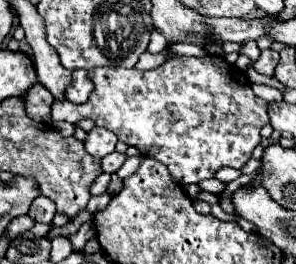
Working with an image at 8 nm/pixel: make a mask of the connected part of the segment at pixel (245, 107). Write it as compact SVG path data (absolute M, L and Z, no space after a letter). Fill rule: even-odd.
M175 57L151 71L139 71L135 67L95 67L87 77L95 87L89 101L75 105L65 99L55 99L51 105L51 119L69 121L73 125L79 119L93 119L99 127L113 131L119 141L137 147L145 157L161 161L181 185L211 179L221 167L241 169L261 141L261 127L269 123L267 101L253 93L245 71L229 65L223 57Z

